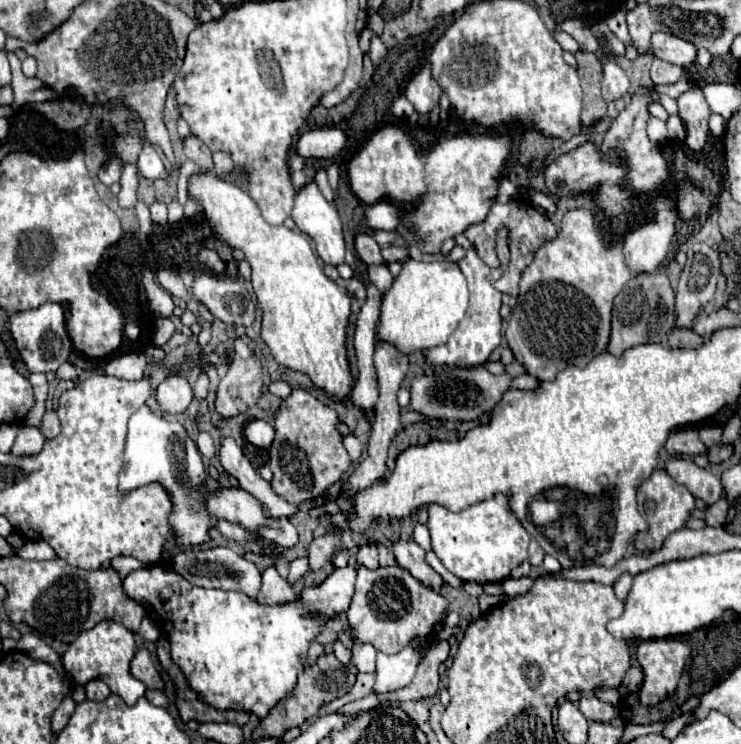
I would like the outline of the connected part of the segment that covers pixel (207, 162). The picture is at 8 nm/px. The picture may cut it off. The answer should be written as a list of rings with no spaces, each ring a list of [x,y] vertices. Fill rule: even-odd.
[[[191,136],[183,142],[183,148],[185,148],[185,154],[187,158],[191,158],[203,172],[213,172],[213,164],[211,164],[211,150],[197,138],[197,136]]]

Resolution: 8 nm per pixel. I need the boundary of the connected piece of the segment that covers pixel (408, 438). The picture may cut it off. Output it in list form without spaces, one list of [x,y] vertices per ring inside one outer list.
[[[419,422],[419,424],[411,424],[407,428],[403,428],[401,432],[397,432],[391,448],[389,448],[389,460],[387,460],[387,466],[389,470],[395,468],[395,460],[397,456],[407,450],[409,446],[423,446],[431,440],[455,440],[457,434],[455,432],[449,432],[445,428],[433,428],[429,426],[427,422]]]

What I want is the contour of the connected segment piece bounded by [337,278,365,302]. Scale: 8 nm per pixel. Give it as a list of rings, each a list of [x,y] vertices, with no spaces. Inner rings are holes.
[[[339,278],[337,284],[341,284],[341,286],[343,286],[353,298],[357,298],[359,302],[361,302],[361,300],[365,302],[365,286],[363,286],[363,282],[359,282],[357,278],[349,278],[349,280]]]

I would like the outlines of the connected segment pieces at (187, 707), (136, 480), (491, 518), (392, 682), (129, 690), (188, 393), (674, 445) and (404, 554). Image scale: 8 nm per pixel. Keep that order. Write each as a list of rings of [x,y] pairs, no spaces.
[[[161,634],[157,640],[157,656],[161,666],[167,670],[171,680],[177,684],[177,708],[181,712],[183,722],[197,720],[197,722],[229,722],[237,726],[245,726],[249,722],[249,712],[239,712],[239,710],[217,710],[209,706],[207,702],[201,700],[201,696],[189,686],[185,674],[181,668],[173,662],[171,658],[171,644],[169,640]]]
[[[141,406],[129,420],[129,434],[125,446],[125,466],[119,474],[119,492],[127,494],[147,484],[163,484],[171,496],[173,510],[169,516],[171,534],[177,546],[195,546],[211,542],[215,516],[207,516],[207,470],[197,450],[197,444],[187,436],[177,420],[163,420],[147,406]]]
[[[507,494],[493,496],[491,500],[473,504],[457,514],[433,504],[427,506],[427,512],[433,552],[445,564],[445,568],[463,582],[503,582],[511,578],[511,572],[523,560],[527,560],[529,534],[523,524],[519,524],[519,518],[511,512]]]
[[[413,644],[401,650],[399,654],[377,656],[377,682],[373,692],[395,692],[399,688],[405,688],[411,684],[415,670],[419,666],[421,656],[413,650]]]
[[[103,620],[99,622],[95,628],[81,632],[67,648],[67,652],[63,654],[63,666],[67,666],[67,674],[75,684],[85,684],[89,680],[103,680],[113,694],[119,694],[123,698],[123,702],[127,706],[137,704],[137,700],[141,696],[145,696],[145,684],[137,678],[131,676],[129,672],[129,662],[133,658],[137,650],[135,644],[135,636],[131,630],[127,630],[125,626],[111,622],[111,620]]]
[[[177,374],[159,384],[155,392],[157,404],[163,414],[181,414],[193,400],[193,390],[185,376]]]
[[[685,428],[685,430],[677,430],[677,432],[671,432],[667,444],[665,444],[665,450],[669,452],[669,456],[697,456],[697,454],[705,454],[707,452],[707,446],[699,440],[697,436],[697,430],[693,428]]]
[[[397,540],[391,544],[391,552],[395,556],[395,562],[409,570],[419,582],[425,586],[431,586],[433,590],[439,590],[443,586],[441,576],[425,562],[425,552],[421,546],[417,546],[413,540]]]

